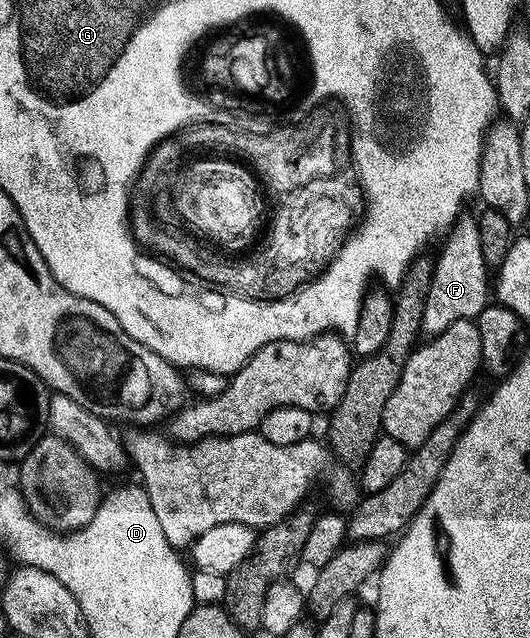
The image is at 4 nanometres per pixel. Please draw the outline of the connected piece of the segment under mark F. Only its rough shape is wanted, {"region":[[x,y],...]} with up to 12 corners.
{"region":[[476,218],[436,256],[421,327],[476,320],[491,299]]}

